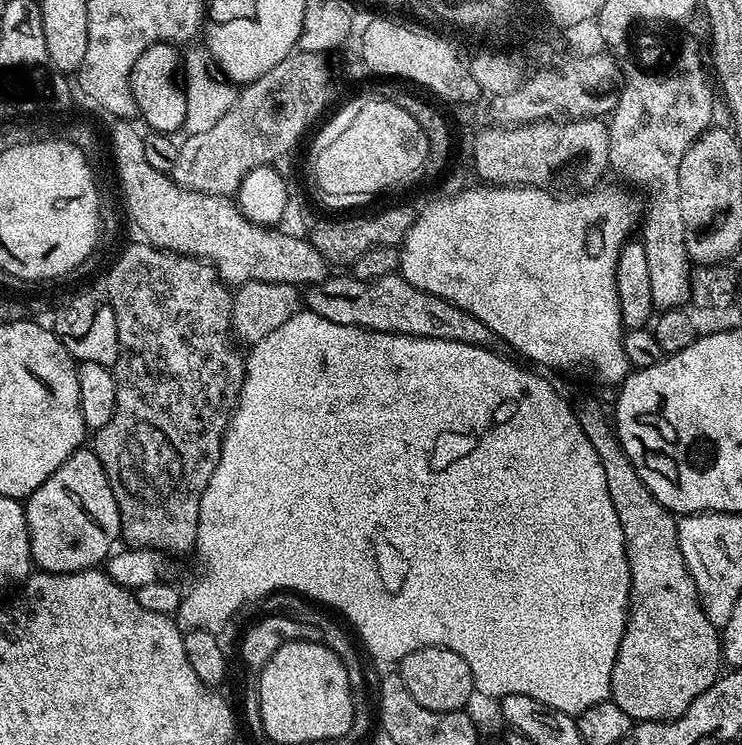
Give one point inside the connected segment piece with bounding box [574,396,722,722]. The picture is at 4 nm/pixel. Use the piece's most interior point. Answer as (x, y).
(670, 652)

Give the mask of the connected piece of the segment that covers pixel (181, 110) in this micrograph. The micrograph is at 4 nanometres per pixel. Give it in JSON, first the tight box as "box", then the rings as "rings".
{"box":[128,42,186,134],"rings":[[[167,42],[150,45],[140,55],[138,62],[134,62],[130,70],[128,85],[134,94],[139,119],[144,119],[151,131],[176,134],[176,131],[179,133],[183,129],[186,118],[186,94],[180,77],[181,72],[181,49]]]}

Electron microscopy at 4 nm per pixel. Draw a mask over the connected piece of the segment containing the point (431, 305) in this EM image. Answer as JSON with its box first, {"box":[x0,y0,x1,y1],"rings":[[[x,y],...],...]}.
{"box":[307,274,502,350],"rings":[[[332,274],[321,284],[311,285],[307,292],[307,311],[318,314],[330,322],[338,322],[342,326],[353,324],[375,332],[397,332],[407,336],[442,338],[493,350],[499,349],[502,344],[498,334],[494,334],[494,330],[490,330],[486,322],[478,322],[474,314],[466,314],[466,310],[434,294],[426,294],[426,290],[418,290],[418,286],[406,282],[406,278],[399,274],[373,280],[360,280],[351,274],[345,276]]]}

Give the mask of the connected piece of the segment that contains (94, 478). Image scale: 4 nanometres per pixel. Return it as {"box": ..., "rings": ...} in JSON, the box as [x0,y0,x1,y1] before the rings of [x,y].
{"box":[24,450,121,572],"rings":[[[78,450],[66,458],[27,497],[24,513],[32,563],[42,572],[84,572],[96,568],[107,561],[121,539],[120,511],[114,490],[106,478],[106,470],[102,470],[102,462],[90,450]]]}

